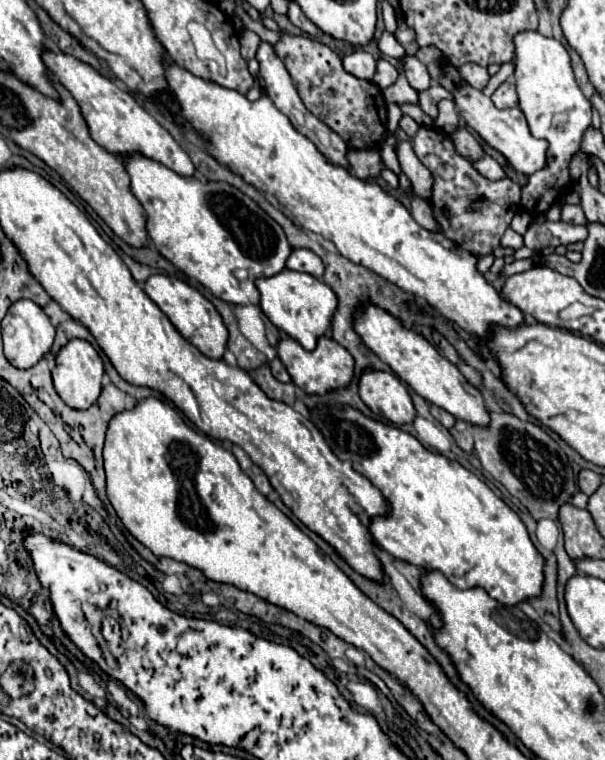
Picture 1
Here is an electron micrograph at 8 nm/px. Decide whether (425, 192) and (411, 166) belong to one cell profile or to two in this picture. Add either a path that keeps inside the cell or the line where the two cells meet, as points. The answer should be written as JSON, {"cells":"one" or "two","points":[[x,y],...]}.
{"cells":"one","points":[[420,188]]}

